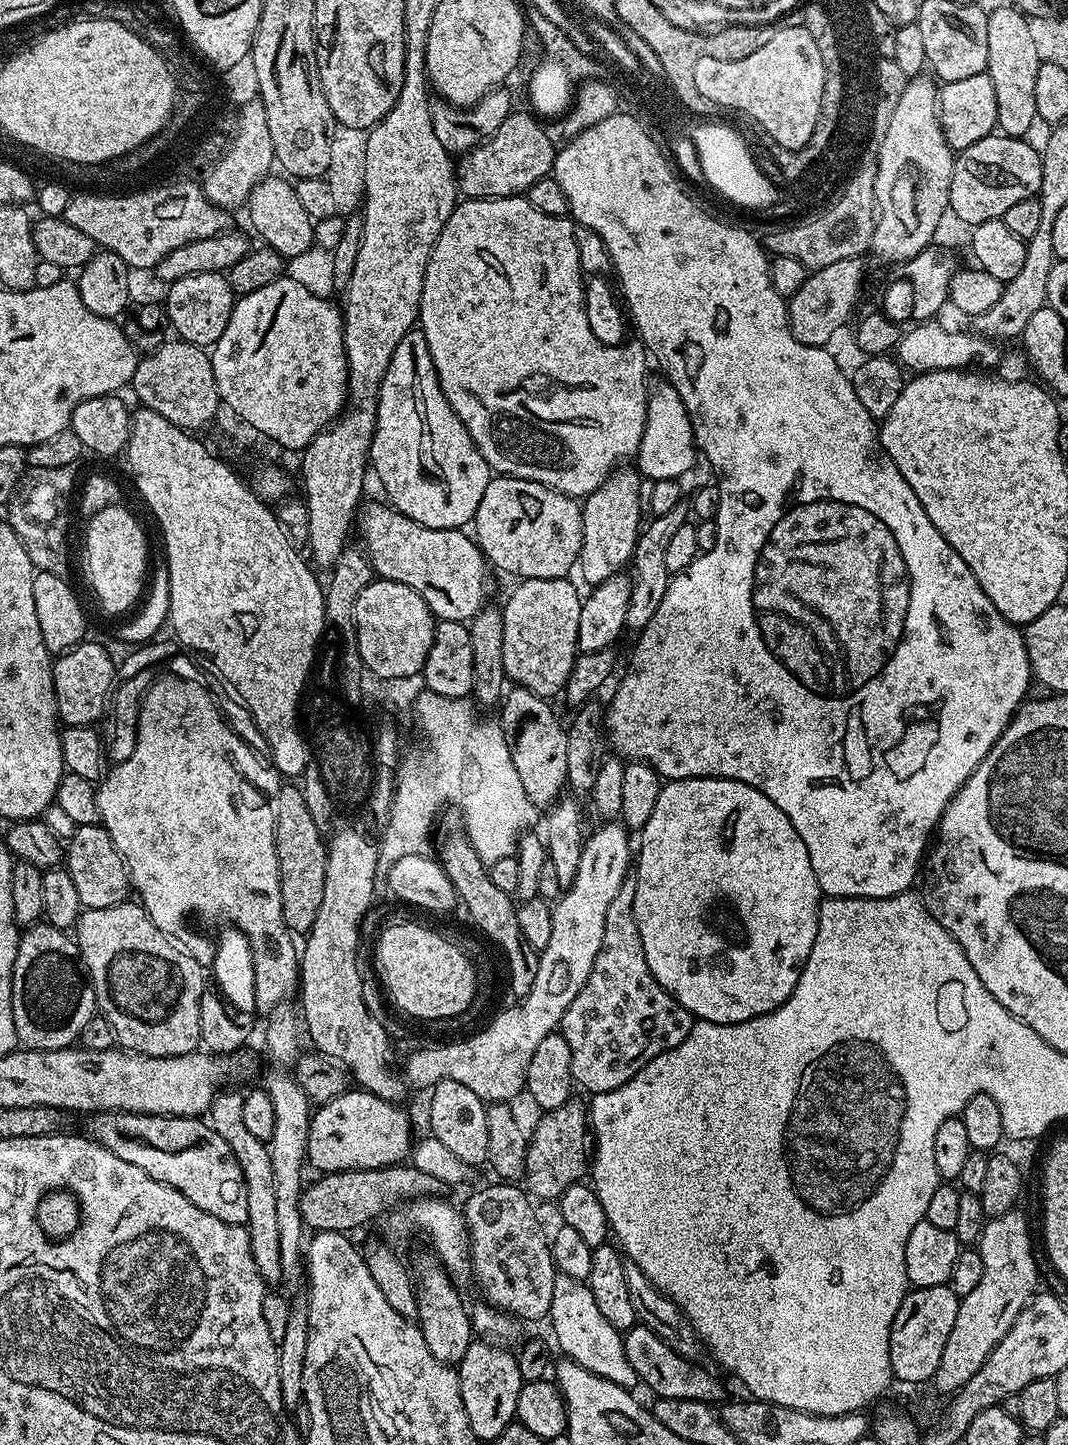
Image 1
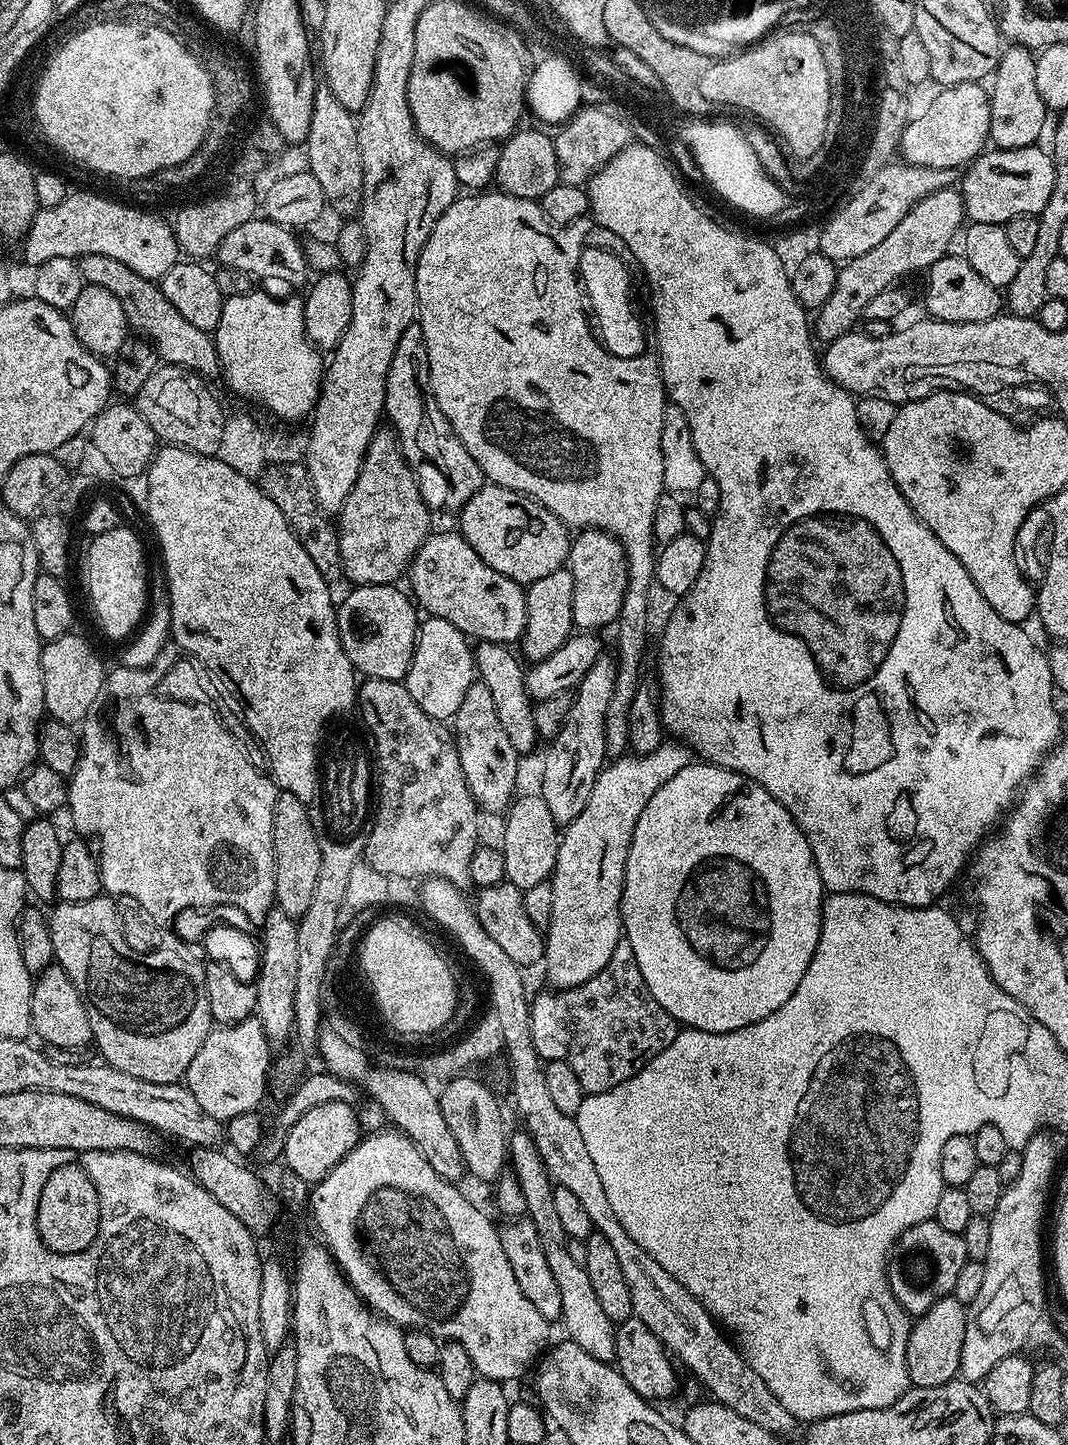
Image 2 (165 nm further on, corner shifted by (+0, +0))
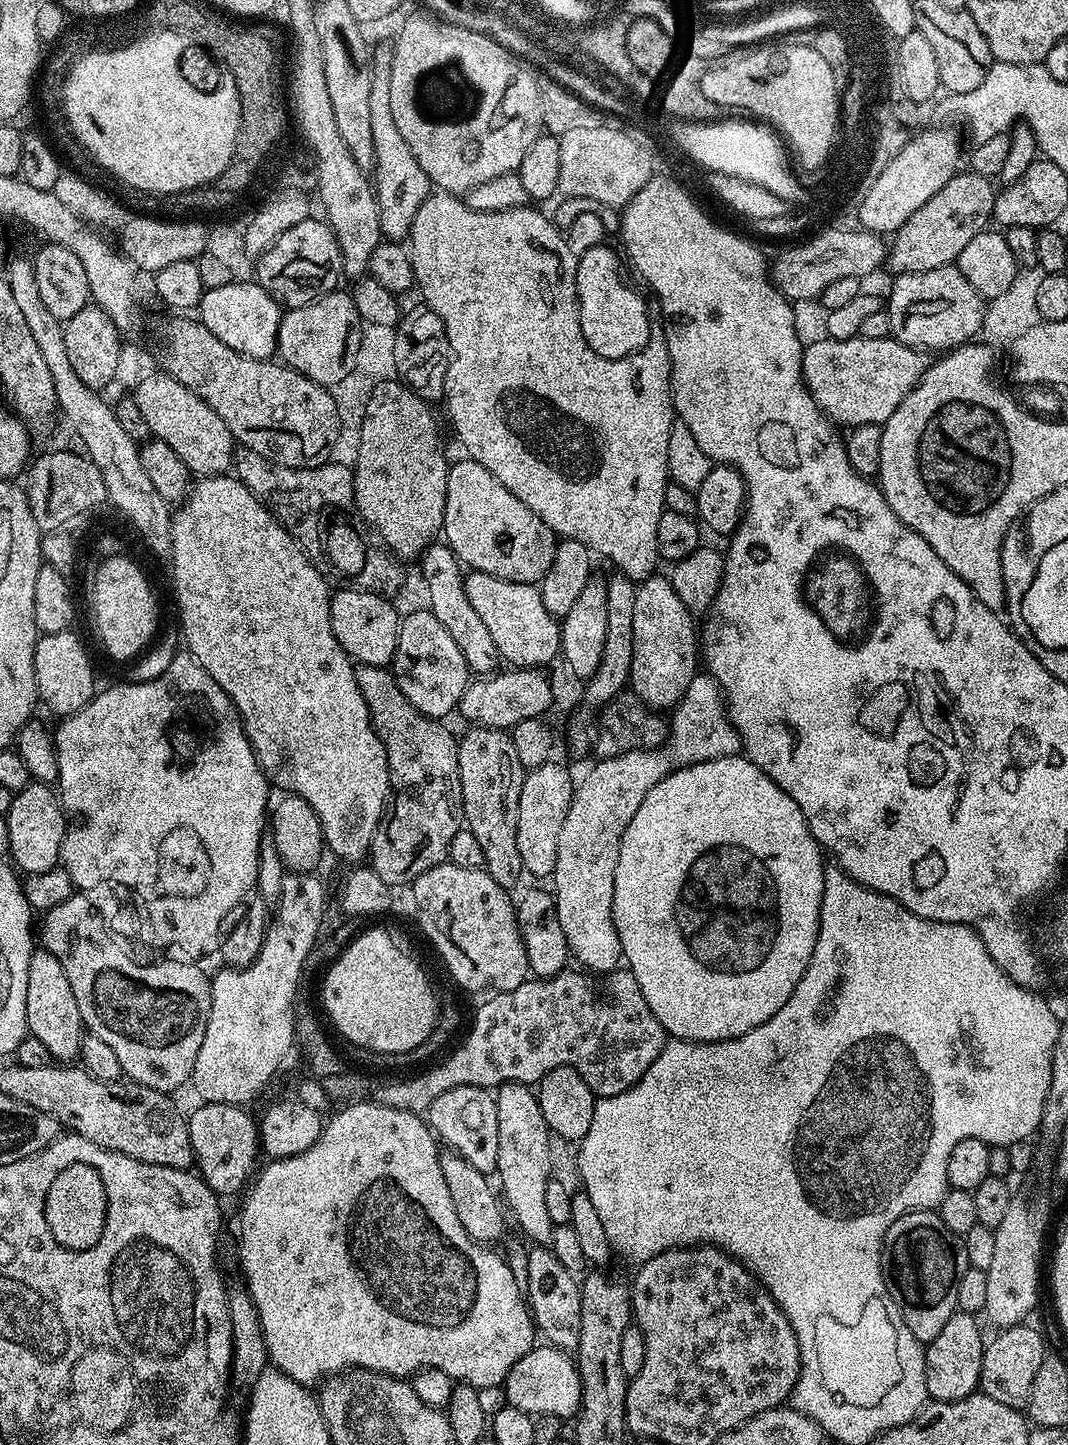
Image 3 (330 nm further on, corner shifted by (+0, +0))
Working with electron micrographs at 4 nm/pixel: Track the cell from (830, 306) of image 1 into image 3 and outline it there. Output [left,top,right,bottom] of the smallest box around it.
[886,171,997,274]

